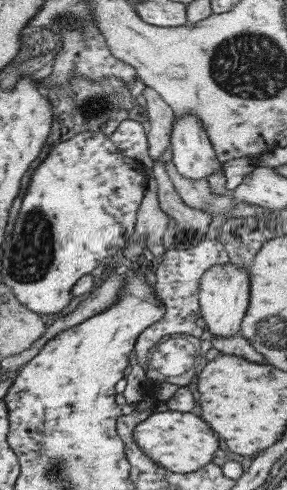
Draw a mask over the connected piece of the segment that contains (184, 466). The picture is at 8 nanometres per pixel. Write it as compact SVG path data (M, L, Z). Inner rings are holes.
M171 410L153 412L136 425L132 436L133 443L137 444L159 467L180 474L191 473L207 465L219 447L215 433L205 421L201 421L191 413L177 413Z

